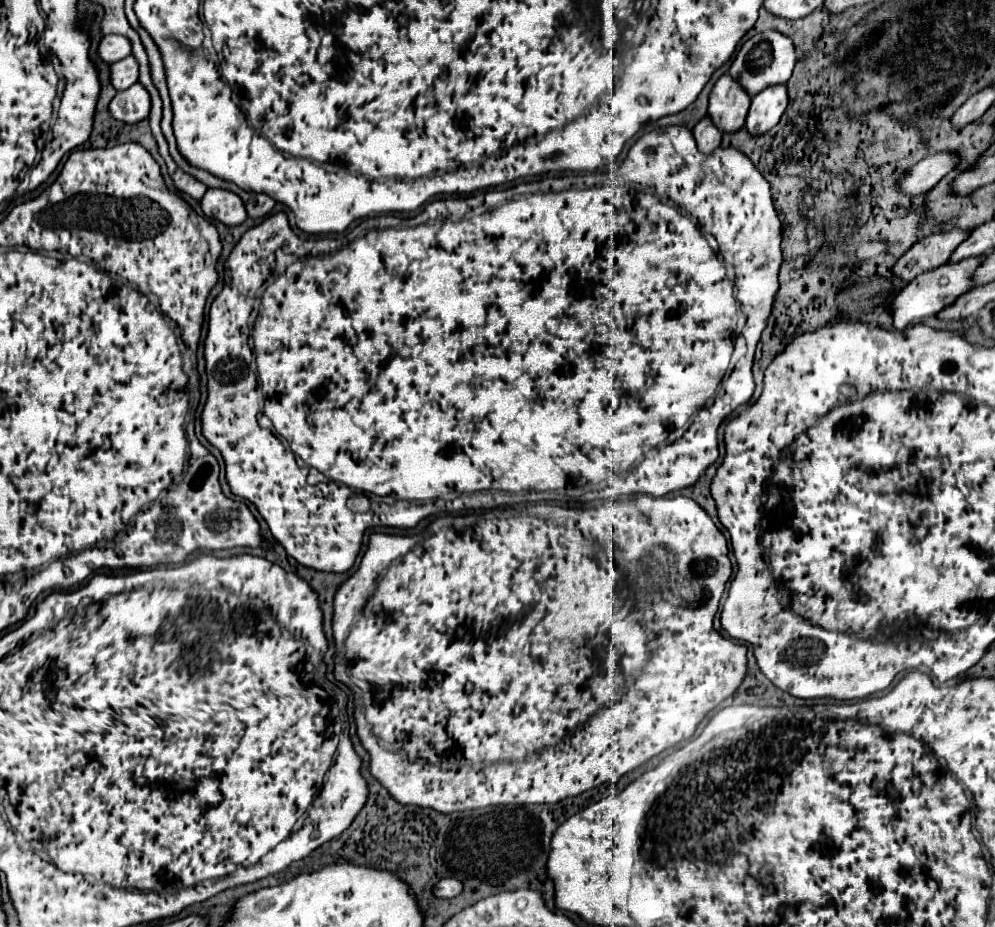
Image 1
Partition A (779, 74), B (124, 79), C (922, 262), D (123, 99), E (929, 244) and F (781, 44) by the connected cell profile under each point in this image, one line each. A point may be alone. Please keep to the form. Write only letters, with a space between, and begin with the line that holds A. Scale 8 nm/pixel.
A F
B
C E
D

